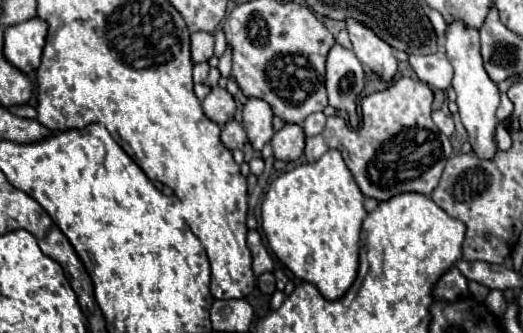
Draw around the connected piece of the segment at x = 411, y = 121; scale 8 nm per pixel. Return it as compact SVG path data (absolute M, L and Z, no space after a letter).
M398 78L388 88L362 96L360 110L362 120L358 128L352 128L340 116L330 116L322 134L308 136L304 150L308 162L318 160L328 148L340 150L360 190L378 202L402 192L432 194L452 154L452 146L432 122L432 90L428 84Z

